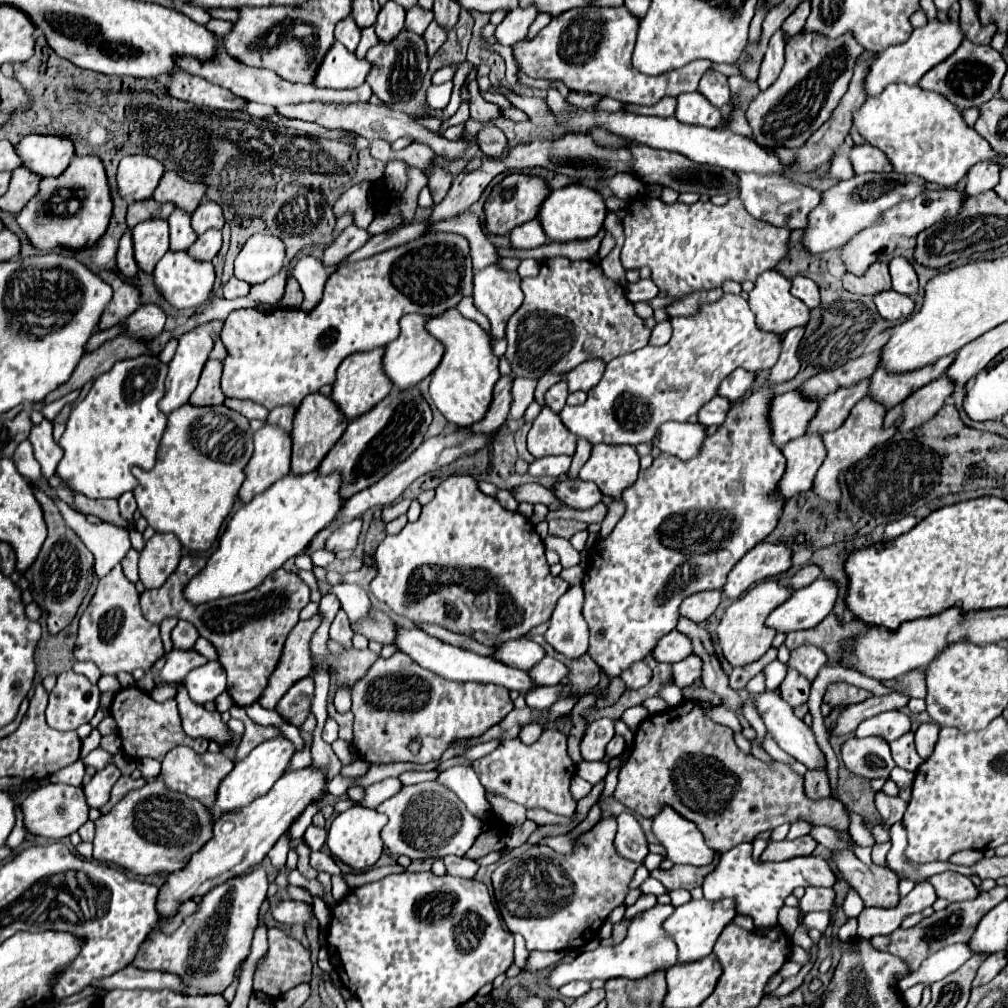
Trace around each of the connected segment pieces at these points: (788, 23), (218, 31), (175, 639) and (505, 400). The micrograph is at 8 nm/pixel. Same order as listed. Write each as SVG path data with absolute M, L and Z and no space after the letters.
M802 2L802 4L790 14L790 18L784 20L782 32L784 32L784 38L786 38L786 40L792 38L792 36L796 36L796 34L800 34L800 32L804 30L804 24L806 24L808 14L810 14L810 2Z
M210 20L204 24L206 30L210 30L212 34L216 34L216 38L222 38L222 34L228 32L228 28L232 28L230 22L224 22L224 20Z
M180 620L176 624L176 628L172 630L172 644L176 650L190 650L194 646L194 642L198 640L198 634L196 634L196 628L190 624L190 622L184 622Z
M500 376L498 386L494 388L492 406L490 406L484 422L476 422L476 426L472 426L470 430L476 430L476 432L498 430L504 424L504 420L510 412L510 404L512 404L512 378L510 376Z

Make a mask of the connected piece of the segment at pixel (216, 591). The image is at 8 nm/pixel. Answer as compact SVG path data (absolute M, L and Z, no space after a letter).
M318 470L296 476L290 472L276 480L266 492L256 494L230 518L230 524L218 542L218 550L210 556L206 568L190 580L184 596L192 604L204 604L256 588L288 558L300 554L312 538L340 514L340 508L344 506L340 484L342 476L338 470L326 476Z

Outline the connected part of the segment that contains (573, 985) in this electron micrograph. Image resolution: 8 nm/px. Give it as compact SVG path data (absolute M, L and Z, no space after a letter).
M568 982L560 988L560 992L568 998L578 998L578 996L584 996L586 992L590 990L590 984L588 982Z

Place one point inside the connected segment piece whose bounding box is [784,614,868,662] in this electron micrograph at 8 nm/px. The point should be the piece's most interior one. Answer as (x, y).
(830, 633)

